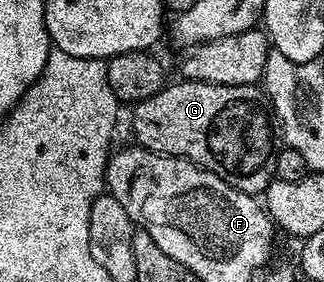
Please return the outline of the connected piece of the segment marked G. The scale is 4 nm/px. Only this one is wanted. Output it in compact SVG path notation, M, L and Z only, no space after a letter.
M178 81L172 86L164 85L149 100L134 103L135 111L131 114L134 141L155 154L186 158L241 192L262 195L275 178L277 153L277 126L267 95L258 85Z

